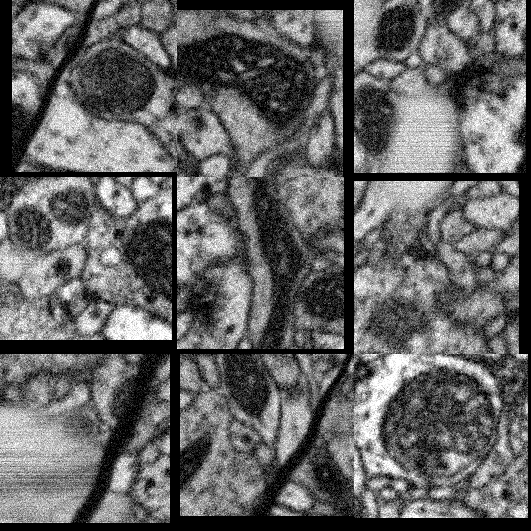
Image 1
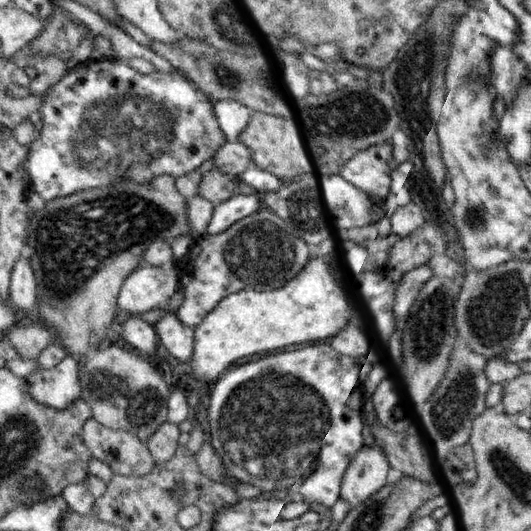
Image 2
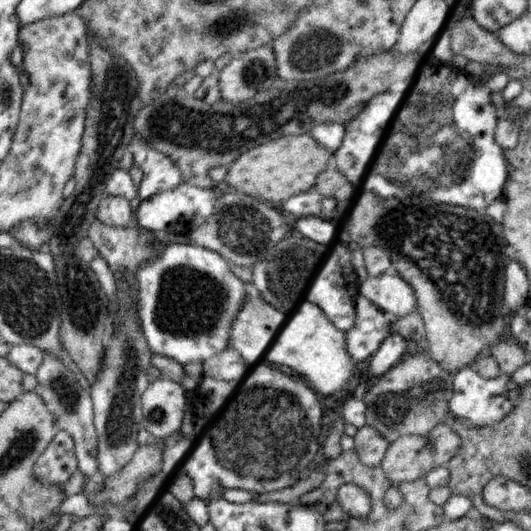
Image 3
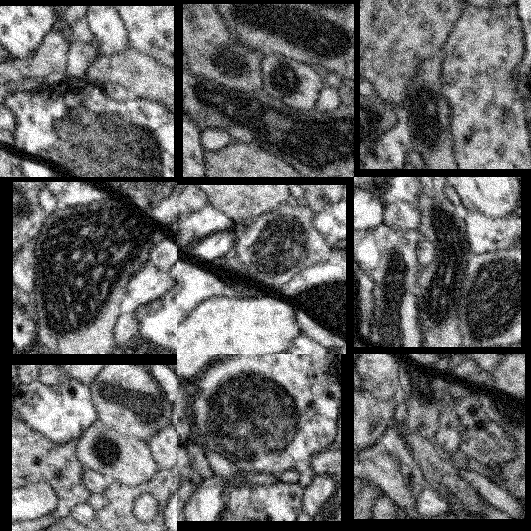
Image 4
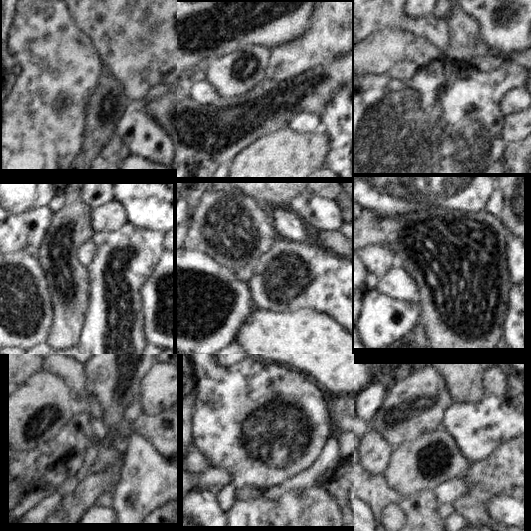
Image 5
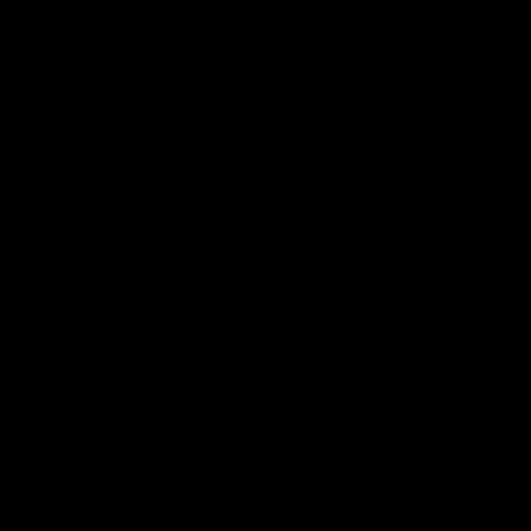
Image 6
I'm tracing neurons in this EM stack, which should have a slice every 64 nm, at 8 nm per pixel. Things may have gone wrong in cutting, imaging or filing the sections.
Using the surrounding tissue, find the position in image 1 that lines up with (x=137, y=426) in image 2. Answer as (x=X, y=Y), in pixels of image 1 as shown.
(x=36, y=243)

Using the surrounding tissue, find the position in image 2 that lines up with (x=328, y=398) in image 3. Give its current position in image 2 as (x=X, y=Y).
(x=205, y=391)

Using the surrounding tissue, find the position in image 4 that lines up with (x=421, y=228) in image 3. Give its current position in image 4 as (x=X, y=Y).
(x=121, y=223)

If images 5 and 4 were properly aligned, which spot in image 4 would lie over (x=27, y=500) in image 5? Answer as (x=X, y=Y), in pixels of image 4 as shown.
(x=511, y=484)

